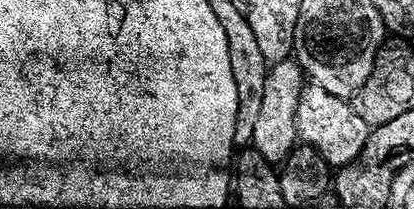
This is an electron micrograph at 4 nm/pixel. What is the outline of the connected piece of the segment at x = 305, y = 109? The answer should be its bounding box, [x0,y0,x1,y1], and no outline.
[296,85,369,169]

